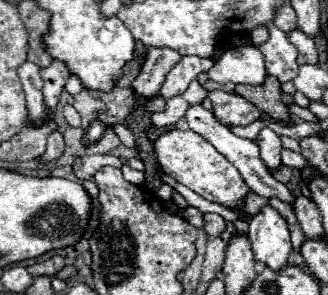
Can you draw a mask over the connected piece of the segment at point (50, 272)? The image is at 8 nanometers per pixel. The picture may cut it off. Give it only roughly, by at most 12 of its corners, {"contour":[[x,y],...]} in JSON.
{"contour":[[61,256],[31,264],[31,276],[55,276],[65,266]]}

